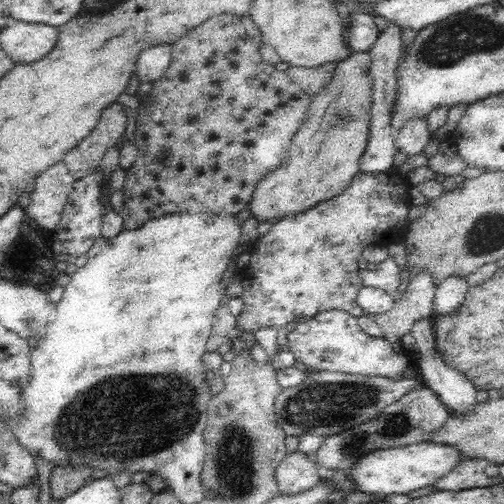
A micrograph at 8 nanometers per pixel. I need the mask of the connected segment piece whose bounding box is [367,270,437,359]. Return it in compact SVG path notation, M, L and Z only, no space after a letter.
M422 270L420 274L411 278L400 300L391 309L382 314L367 314L381 326L383 338L392 344L394 351L404 355L406 359L408 352L402 349L402 338L410 334L417 320L433 318L436 288L432 274L428 270Z

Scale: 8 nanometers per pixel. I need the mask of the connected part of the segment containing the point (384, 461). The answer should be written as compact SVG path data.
M430 441L418 442L418 444L410 444L408 446L400 446L398 448L380 448L380 450L372 450L368 454L364 454L362 458L358 458L358 464L346 471L352 482L356 484L356 490L363 492L376 493L381 495L387 494L407 494L412 490L432 486L434 482L448 475L453 468L456 468L458 462L462 462L464 458L460 455L460 451L452 445L436 444Z

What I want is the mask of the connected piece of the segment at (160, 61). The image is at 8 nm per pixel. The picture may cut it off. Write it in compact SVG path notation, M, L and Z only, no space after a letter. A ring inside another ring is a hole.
M156 44L152 48L146 48L140 58L138 58L138 68L136 74L140 83L154 83L164 76L172 60L171 44Z

